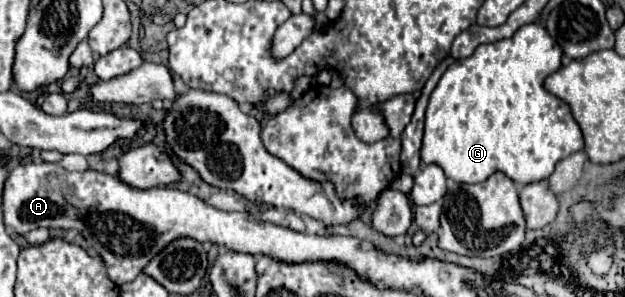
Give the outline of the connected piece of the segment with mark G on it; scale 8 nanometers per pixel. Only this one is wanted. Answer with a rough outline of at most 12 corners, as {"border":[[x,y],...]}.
{"border":[[538,23],[454,61],[420,151],[458,183],[584,147]]}

